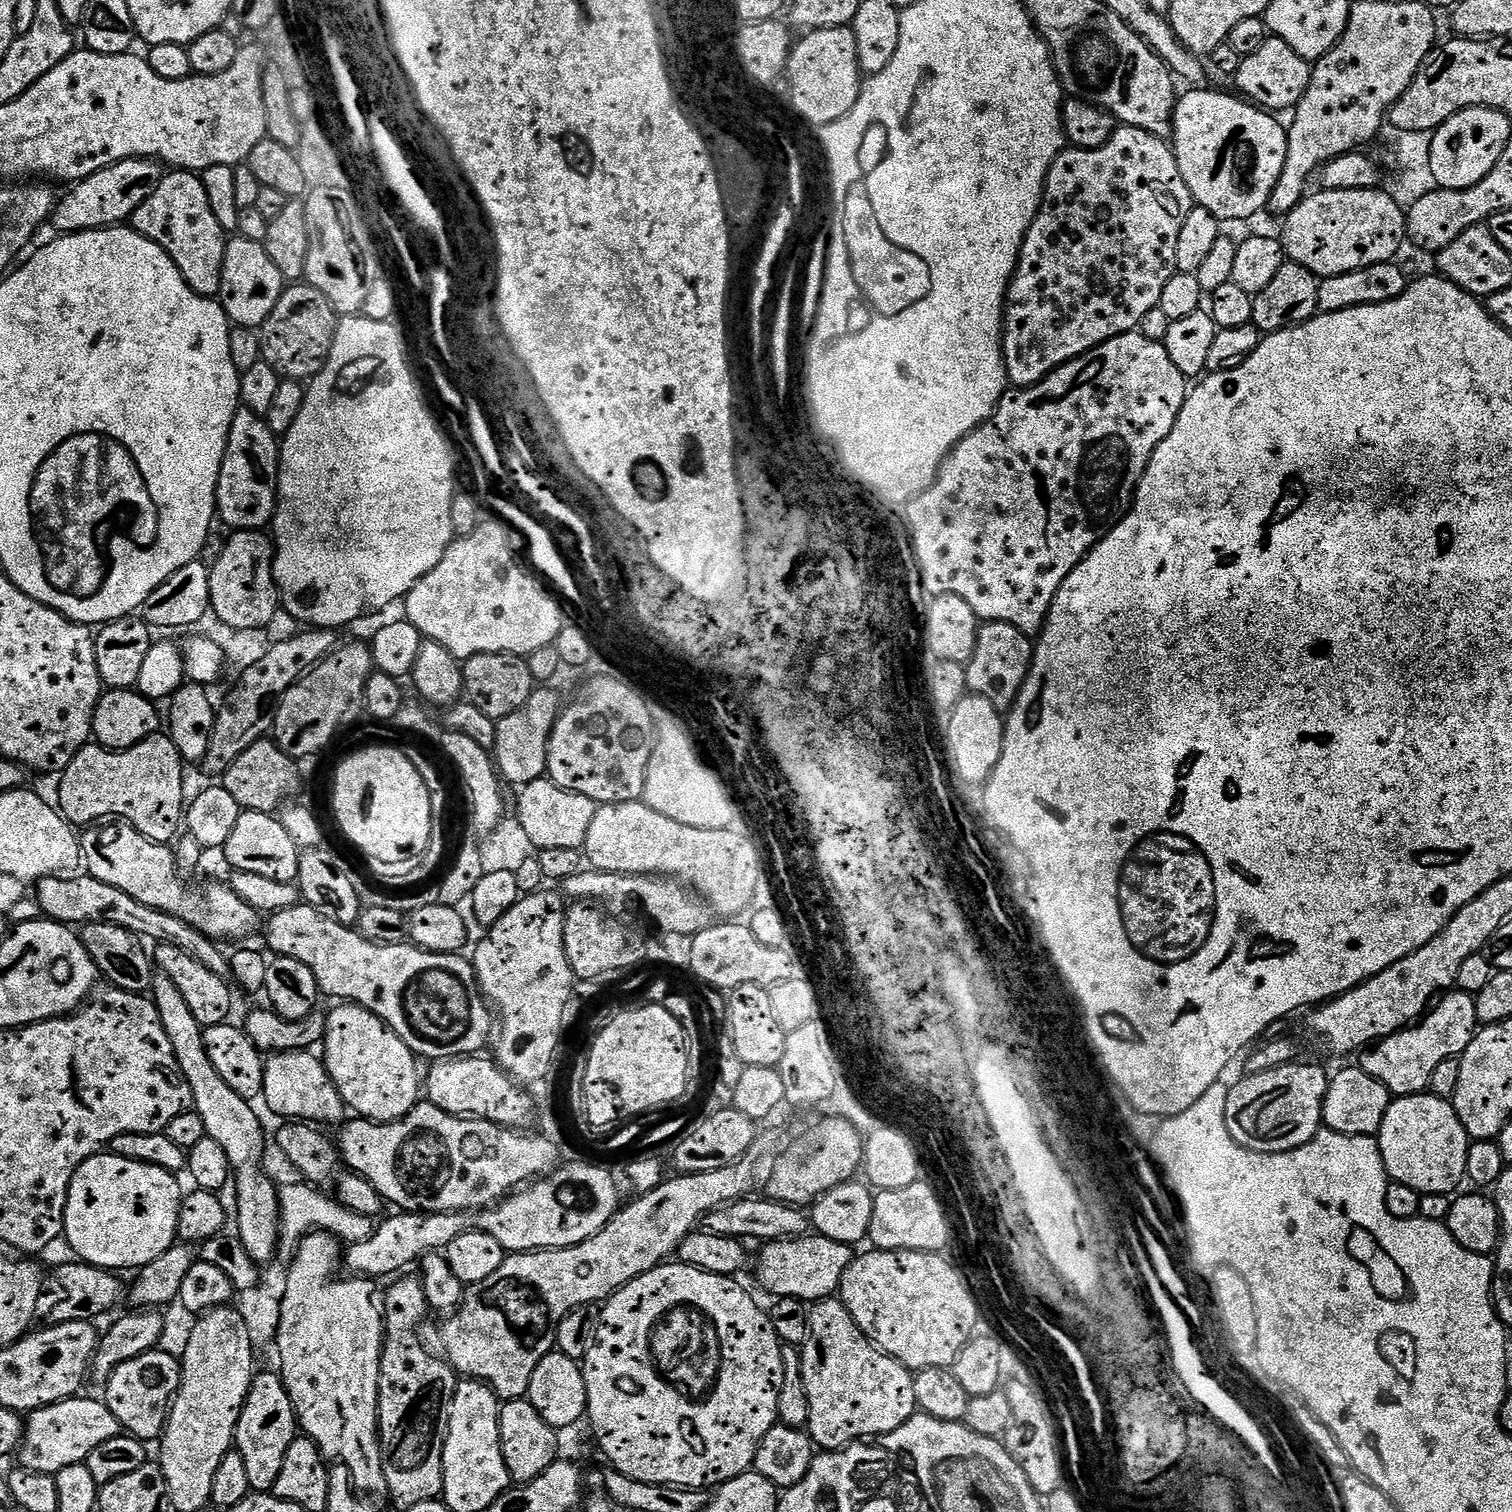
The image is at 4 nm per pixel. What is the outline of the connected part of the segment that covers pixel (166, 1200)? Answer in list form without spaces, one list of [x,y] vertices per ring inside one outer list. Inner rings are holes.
[[[97,1154],[82,1162],[70,1182],[64,1211],[63,1239],[76,1251],[75,1259],[96,1268],[139,1270],[154,1262],[154,1258],[166,1254],[178,1240],[176,1231],[182,1191],[176,1180],[179,1179],[173,1173],[158,1166],[111,1154]]]

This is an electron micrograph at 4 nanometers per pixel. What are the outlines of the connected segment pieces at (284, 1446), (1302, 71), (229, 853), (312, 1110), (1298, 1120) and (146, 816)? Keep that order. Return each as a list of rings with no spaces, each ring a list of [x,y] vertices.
[[[257,1371],[252,1377],[244,1409],[240,1411],[234,1441],[235,1451],[242,1454],[242,1462],[246,1465],[253,1493],[271,1493],[274,1482],[278,1482],[278,1474],[282,1474],[286,1450],[290,1450],[290,1442],[297,1438],[296,1411],[290,1402],[290,1394],[283,1380],[275,1371]]]
[[[1269,38],[1262,42],[1262,47],[1249,56],[1243,57],[1236,71],[1234,83],[1235,91],[1243,99],[1263,108],[1272,114],[1280,114],[1283,108],[1295,109],[1297,102],[1306,94],[1306,86],[1310,86],[1312,77],[1312,64],[1304,60],[1286,42]]]
[[[244,810],[241,811],[230,838],[226,838],[222,855],[228,859],[229,869],[246,874],[262,874],[266,878],[274,878],[274,882],[296,882],[300,878],[301,851],[286,831],[283,819],[271,812]]]
[[[278,1052],[264,1061],[264,1091],[262,1100],[276,1116],[288,1122],[311,1122],[313,1125],[341,1123],[346,1105],[336,1083],[325,1070],[319,1055],[307,1052]]]
[[[1295,1062],[1280,1065],[1265,1073],[1244,1076],[1228,1089],[1226,1098],[1226,1126],[1242,1146],[1255,1152],[1293,1152],[1298,1146],[1310,1142],[1321,1131],[1324,1119],[1324,1099],[1328,1089],[1329,1073],[1324,1073],[1316,1064]]]
[[[157,734],[138,742],[125,752],[111,752],[95,742],[84,745],[76,757],[66,765],[60,780],[59,811],[73,826],[92,826],[109,818],[119,818],[133,824],[143,836],[156,844],[171,845],[177,839],[176,831],[181,831],[186,816],[186,796],[184,800],[184,768],[186,761],[168,734]]]

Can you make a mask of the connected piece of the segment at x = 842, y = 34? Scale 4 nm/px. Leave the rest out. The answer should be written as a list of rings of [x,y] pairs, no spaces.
[[[851,27],[827,28],[826,30],[814,30],[803,33],[791,45],[786,67],[786,80],[788,76],[788,96],[792,99],[792,108],[797,112],[799,119],[806,125],[812,120],[823,121],[842,118],[854,106],[854,102],[860,93],[862,73],[858,62],[858,50],[854,42],[854,34]]]

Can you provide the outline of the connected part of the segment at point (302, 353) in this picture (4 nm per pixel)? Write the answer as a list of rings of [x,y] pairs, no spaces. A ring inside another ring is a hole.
[[[306,282],[293,283],[285,287],[278,306],[258,329],[261,357],[285,380],[311,381],[326,366],[337,323],[336,311],[322,290],[314,290]]]

